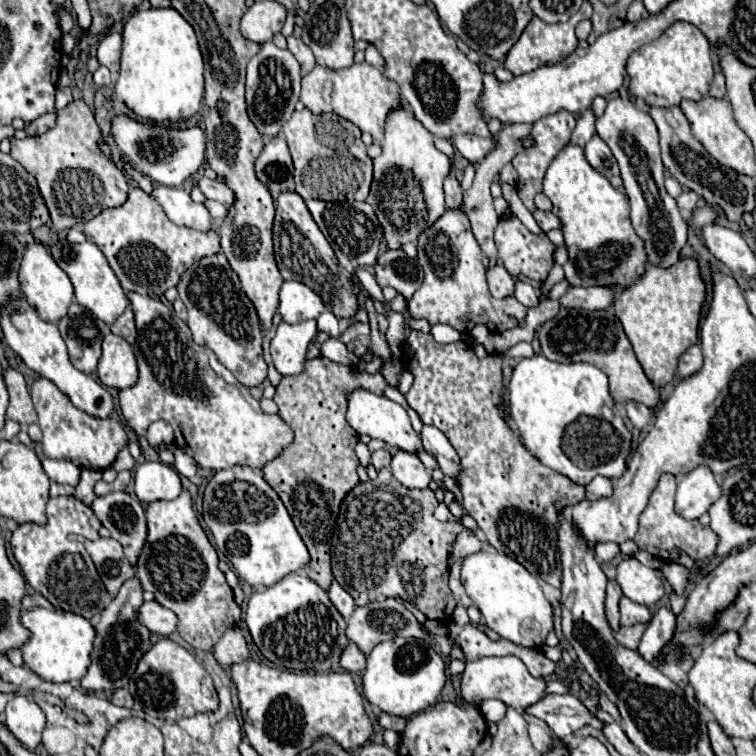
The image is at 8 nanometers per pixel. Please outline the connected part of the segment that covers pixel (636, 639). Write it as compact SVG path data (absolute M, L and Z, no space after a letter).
M634 624L634 626L628 626L628 628L622 626L622 628L614 634L614 638L616 638L618 644L622 644L624 648L636 650L638 644L640 644L642 634L644 634L644 630L646 630L646 626L648 626L648 624Z

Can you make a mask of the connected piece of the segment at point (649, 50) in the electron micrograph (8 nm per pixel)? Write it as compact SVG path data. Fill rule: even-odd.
M690 22L672 24L660 38L644 44L628 60L630 90L650 106L674 106L682 98L702 100L708 96L712 70L712 46L708 38Z

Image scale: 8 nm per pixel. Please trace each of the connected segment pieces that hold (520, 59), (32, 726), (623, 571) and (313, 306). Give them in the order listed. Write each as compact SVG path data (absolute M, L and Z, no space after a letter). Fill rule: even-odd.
M584 2L584 6L578 10L578 14L574 14L568 22L564 24L546 24L542 20L538 20L536 16L530 20L530 24L526 26L526 30L522 32L518 44L514 44L514 48L508 52L506 56L506 62L504 62L504 68L508 68L514 76L520 76L520 74L526 74L526 72L532 72L534 68L538 68L540 64L558 64L562 62L570 52L574 52L578 48L578 38L574 34L574 26L584 20L584 18L590 18L592 14L592 8L588 2Z
M16 696L8 702L6 706L6 728L28 748L34 750L40 740L42 740L42 732L46 728L46 714L42 712L42 708L26 698L26 696Z
M624 558L616 566L616 582L626 598L648 608L656 606L656 602L666 594L658 572L640 564L636 558Z
M292 280L282 284L278 304L278 314L282 316L282 322L298 324L302 320L318 318L324 310L326 306L322 304L322 300L318 300L318 294L314 294L302 282Z

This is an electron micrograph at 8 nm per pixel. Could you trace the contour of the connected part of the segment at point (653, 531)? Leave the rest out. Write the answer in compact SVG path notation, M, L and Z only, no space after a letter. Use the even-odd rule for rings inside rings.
M664 474L658 482L658 486L654 488L652 496L650 496L650 502L646 506L646 510L640 514L640 528L634 536L634 542L638 544L640 550L652 554L654 558L660 558L660 560L678 560L680 552L688 554L692 560L696 562L702 562L702 560L708 560L714 556L716 552L716 546L720 542L718 534L712 532L710 526L704 526L700 524L700 520L686 520L686 518L680 518L676 512L674 512L674 494L676 494L676 476L674 474Z

